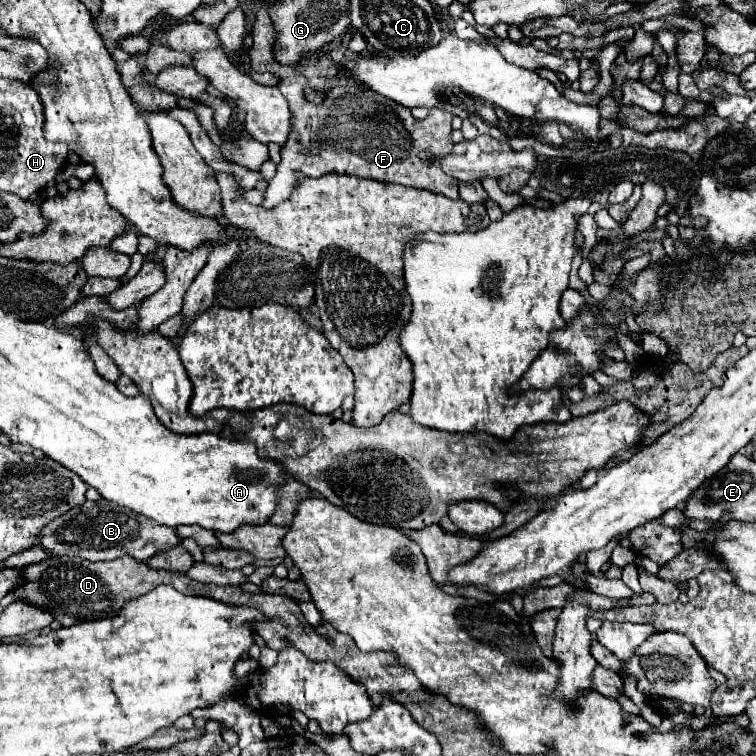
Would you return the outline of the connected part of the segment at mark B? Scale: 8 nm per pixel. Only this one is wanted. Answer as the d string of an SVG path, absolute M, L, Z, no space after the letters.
M110 500L86 502L84 506L74 508L72 512L66 512L64 516L52 520L40 534L40 546L44 550L58 556L78 556L90 562L116 560L124 554L146 562L148 558L166 552L178 544L182 544L182 538L176 534L176 528L156 524L146 516L140 516L130 508L124 508Z

